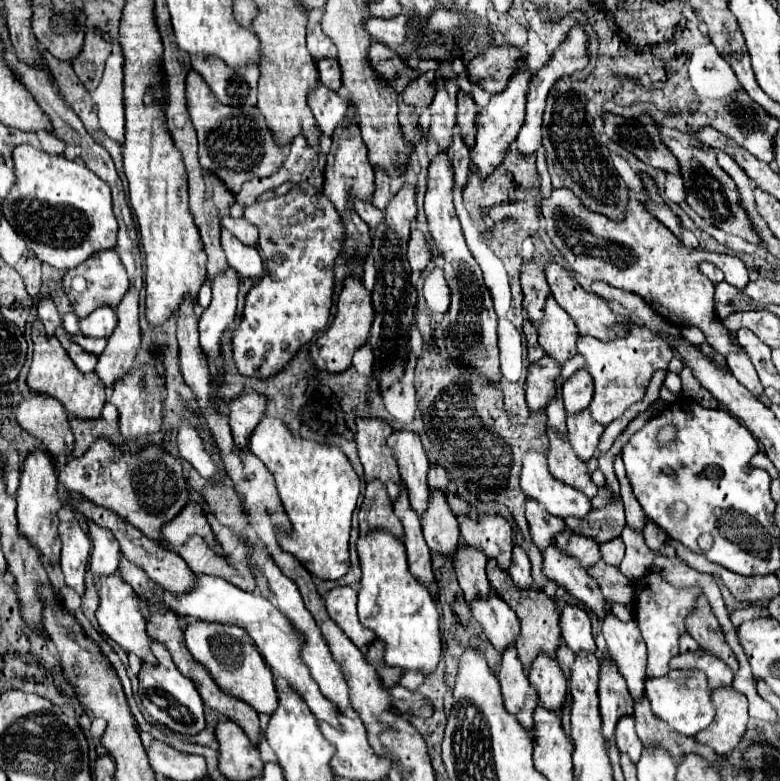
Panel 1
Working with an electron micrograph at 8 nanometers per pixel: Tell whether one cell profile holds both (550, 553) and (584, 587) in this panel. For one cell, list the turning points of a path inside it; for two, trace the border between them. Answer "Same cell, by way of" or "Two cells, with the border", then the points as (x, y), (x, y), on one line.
Same cell, by way of (558, 569)

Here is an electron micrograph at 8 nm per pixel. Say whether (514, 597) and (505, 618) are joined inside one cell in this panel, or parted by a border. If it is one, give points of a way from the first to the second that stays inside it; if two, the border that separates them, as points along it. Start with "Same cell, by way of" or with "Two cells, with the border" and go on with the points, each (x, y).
Two cells, with the border (493, 593), (500, 596), (510, 606), (520, 621), (521, 632), (515, 646)

